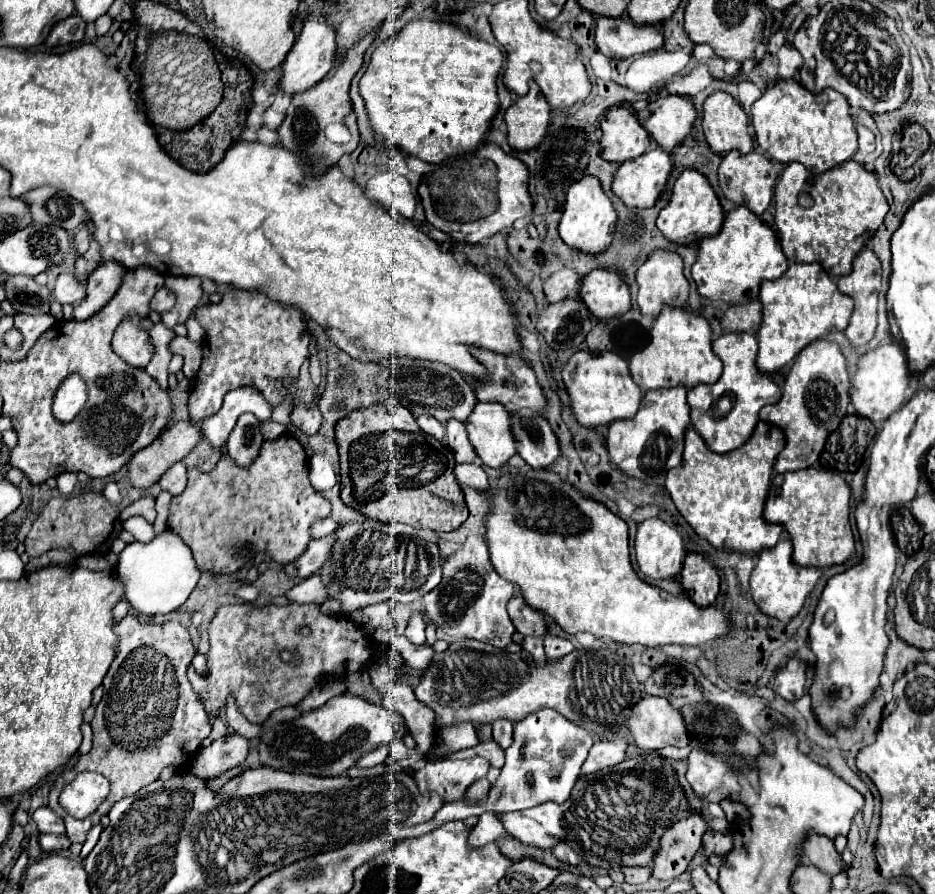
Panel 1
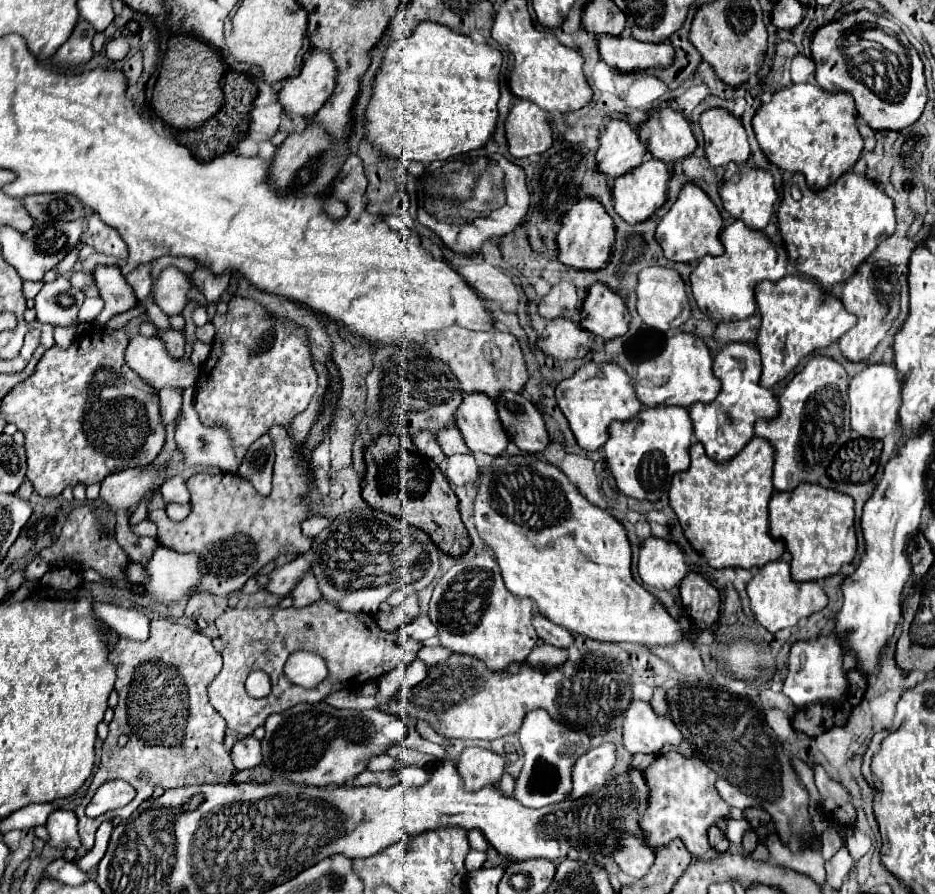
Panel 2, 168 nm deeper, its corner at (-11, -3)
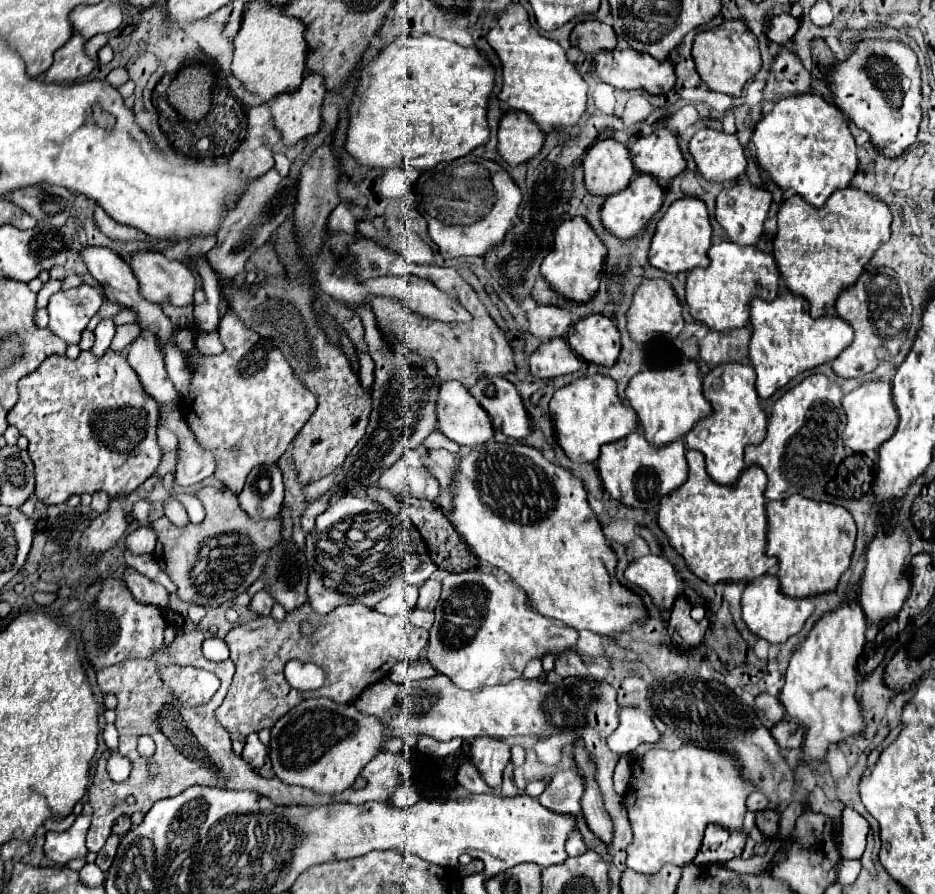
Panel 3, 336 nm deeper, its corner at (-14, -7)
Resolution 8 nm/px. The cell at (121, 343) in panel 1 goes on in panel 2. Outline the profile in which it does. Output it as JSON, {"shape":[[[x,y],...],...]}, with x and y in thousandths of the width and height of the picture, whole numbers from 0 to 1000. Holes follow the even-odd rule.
{"shape":[[[145,375],[135,390],[135,406],[165,435],[173,433],[201,433],[212,424],[212,411],[193,408],[186,402],[171,377]]]}

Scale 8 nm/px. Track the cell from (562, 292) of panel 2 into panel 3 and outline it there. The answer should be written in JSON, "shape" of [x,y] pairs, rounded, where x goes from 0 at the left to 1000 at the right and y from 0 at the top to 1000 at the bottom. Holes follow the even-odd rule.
{"shape":[[[576,341],[564,348],[564,372],[572,375],[579,381],[604,377],[609,364],[611,364],[611,350],[606,346]]]}

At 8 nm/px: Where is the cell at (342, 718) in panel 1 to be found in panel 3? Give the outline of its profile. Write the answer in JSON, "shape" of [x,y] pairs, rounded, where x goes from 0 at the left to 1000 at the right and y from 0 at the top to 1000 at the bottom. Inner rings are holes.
{"shape":[[[341,780],[324,784],[294,809],[288,838],[292,862],[303,876],[354,889],[380,876],[386,860],[405,842],[410,829],[414,829],[412,813],[401,802],[384,798],[375,786],[363,789]]]}

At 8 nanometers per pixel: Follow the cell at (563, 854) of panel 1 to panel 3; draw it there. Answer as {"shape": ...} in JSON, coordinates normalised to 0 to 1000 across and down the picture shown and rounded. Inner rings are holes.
{"shape":[[[613,930],[613,934],[606,938],[606,943],[604,943],[604,952],[611,956],[611,959],[615,959],[615,956],[621,956],[621,954],[626,954],[626,943],[624,943],[624,938],[621,938],[621,932],[619,930]]]}

